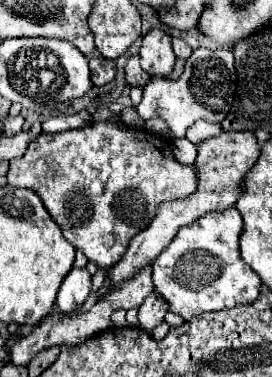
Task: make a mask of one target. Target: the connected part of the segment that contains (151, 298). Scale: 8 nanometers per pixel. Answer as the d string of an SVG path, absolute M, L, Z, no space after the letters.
M156 292L148 294L144 304L138 308L140 328L146 332L152 332L158 324L164 322L166 312L168 312L168 304L164 304L164 300L160 300L160 296Z

